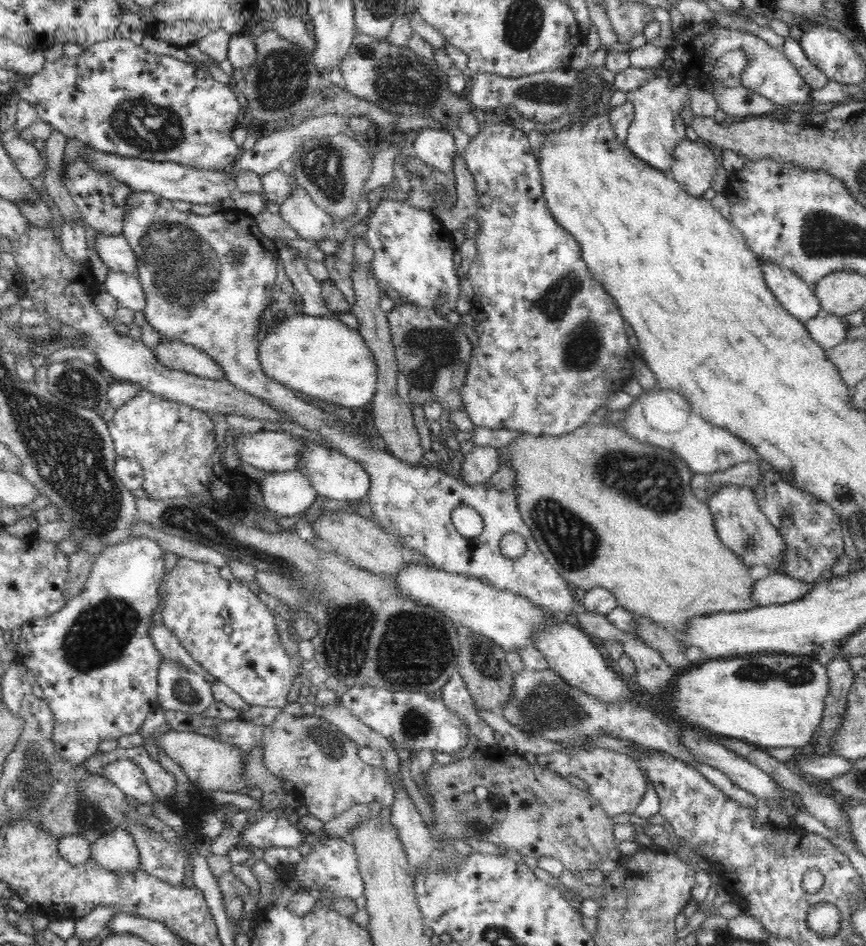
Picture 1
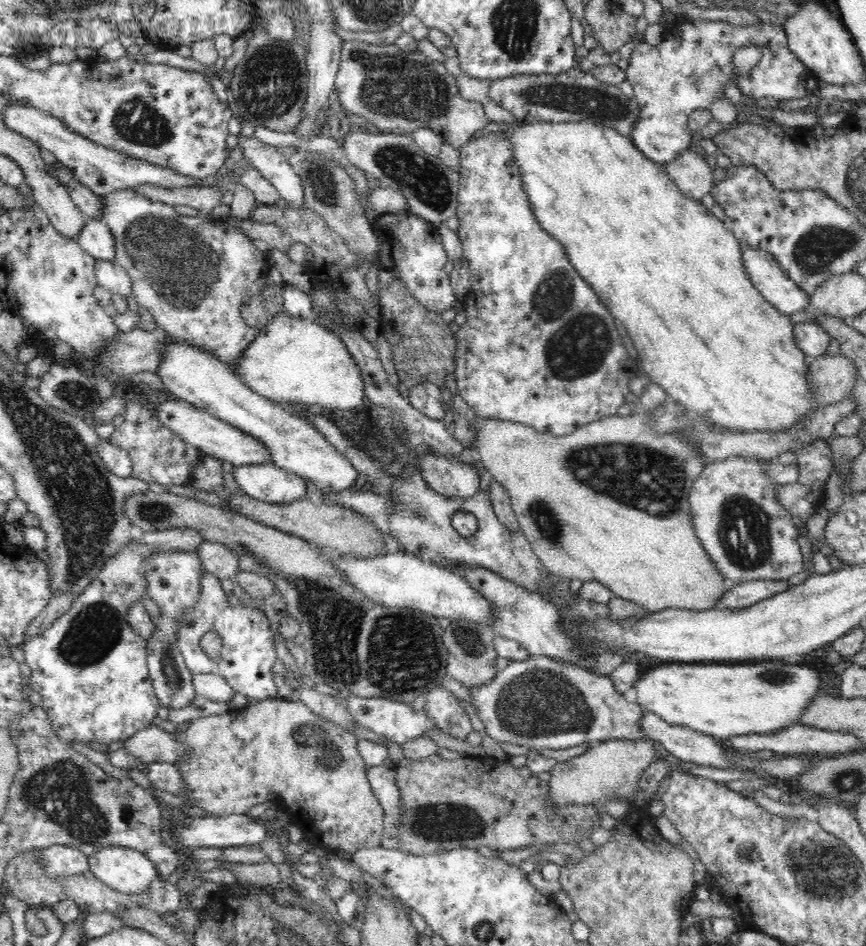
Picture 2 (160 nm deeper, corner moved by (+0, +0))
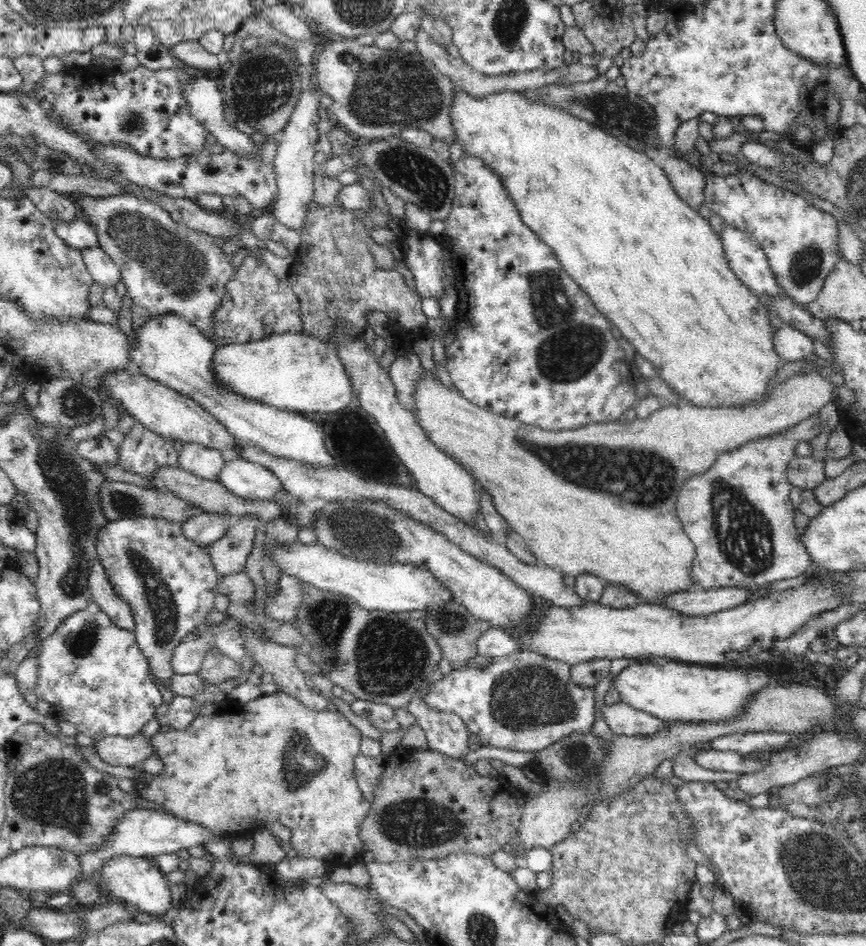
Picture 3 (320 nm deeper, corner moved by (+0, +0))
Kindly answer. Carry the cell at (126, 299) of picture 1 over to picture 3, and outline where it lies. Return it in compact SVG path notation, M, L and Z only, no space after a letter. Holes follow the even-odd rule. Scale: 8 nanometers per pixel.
M98 244L90 248L81 249L88 272L98 284L115 286L121 280L121 272L118 265L104 252Z

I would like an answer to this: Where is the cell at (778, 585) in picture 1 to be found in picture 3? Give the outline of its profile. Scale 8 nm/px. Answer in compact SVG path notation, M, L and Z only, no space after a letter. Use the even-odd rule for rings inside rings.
M693 588L670 594L661 605L688 616L707 616L748 603L753 591L742 588Z

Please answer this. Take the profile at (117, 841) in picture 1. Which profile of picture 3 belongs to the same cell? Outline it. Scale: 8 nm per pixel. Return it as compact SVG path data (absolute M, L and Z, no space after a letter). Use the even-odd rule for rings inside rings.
M114 856L104 864L104 868L98 872L98 877L106 882L110 890L111 898L124 902L126 906L138 910L143 918L162 918L173 907L170 882L159 869L155 860L149 862L147 858L132 858L131 856Z

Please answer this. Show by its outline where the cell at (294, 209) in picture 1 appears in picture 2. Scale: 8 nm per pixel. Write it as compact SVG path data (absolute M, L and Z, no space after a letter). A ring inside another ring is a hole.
M238 135L236 147L242 148L243 158L249 162L249 166L272 183L279 196L289 203L290 209L306 208L304 186L296 168L288 163L288 155L254 136Z

